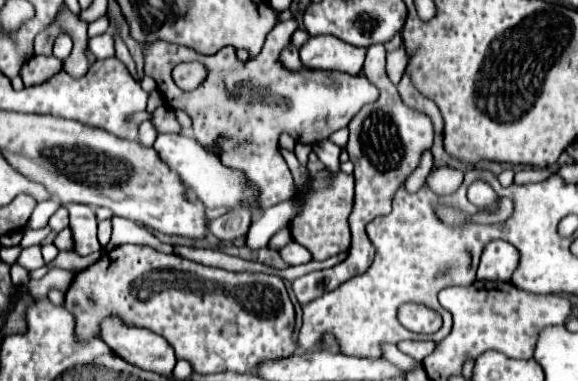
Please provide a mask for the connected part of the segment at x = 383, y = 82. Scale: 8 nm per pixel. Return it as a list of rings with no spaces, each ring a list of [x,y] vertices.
[[[384,45],[368,47],[366,61],[364,61],[364,77],[380,91],[380,97],[378,97],[378,101],[364,105],[348,123],[350,137],[348,137],[346,151],[350,155],[350,161],[354,163],[354,177],[356,177],[356,199],[354,199],[354,209],[350,215],[350,229],[352,229],[350,255],[346,261],[342,261],[336,267],[330,267],[324,271],[314,271],[314,273],[308,273],[308,275],[296,279],[292,283],[292,289],[300,303],[310,303],[316,297],[322,297],[324,293],[342,285],[342,281],[348,281],[350,277],[364,273],[370,267],[370,261],[374,257],[374,247],[370,247],[364,227],[372,219],[390,213],[394,193],[406,181],[406,177],[420,165],[422,153],[428,151],[434,141],[430,117],[416,109],[406,107],[398,95],[398,89],[390,83],[390,79],[386,75]]]

